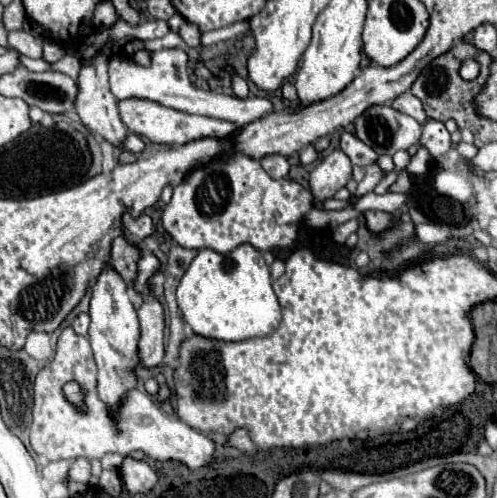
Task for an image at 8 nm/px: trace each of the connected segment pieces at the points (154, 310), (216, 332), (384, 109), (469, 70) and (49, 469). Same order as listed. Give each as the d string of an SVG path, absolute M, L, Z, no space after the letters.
M150 297L140 305L138 319L140 319L138 341L140 365L146 369L158 367L164 357L164 313L156 297Z
M248 243L226 255L212 249L200 249L186 269L176 297L184 321L196 335L208 339L230 343L268 337L282 319L280 303L272 291L270 267L262 259L262 253Z
M372 105L354 121L356 137L378 155L394 155L418 143L422 125L390 105Z
M466 59L466 61L462 63L462 67L460 67L460 77L466 79L466 81L472 81L472 79L476 79L478 75L480 75L480 65L478 65L478 61Z
M56 461L56 463L48 463L42 469L42 473L48 481L64 481L68 475L68 467L70 467L68 461Z

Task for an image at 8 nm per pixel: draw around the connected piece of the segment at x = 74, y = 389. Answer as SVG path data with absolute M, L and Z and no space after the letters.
M76 383L64 385L64 393L66 393L66 397L68 397L70 403L74 403L80 409L84 409L84 395L82 395L82 391L80 391L80 387Z

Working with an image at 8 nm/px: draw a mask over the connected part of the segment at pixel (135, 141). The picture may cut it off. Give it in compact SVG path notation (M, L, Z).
M130 133L124 141L122 141L122 147L126 149L126 151L132 151L132 153L140 153L142 149L144 149L144 143L142 143L142 139L138 137L138 135L134 135L134 133Z

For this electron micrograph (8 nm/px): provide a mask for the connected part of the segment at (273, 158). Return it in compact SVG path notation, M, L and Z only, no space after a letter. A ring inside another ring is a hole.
M278 153L262 157L260 163L262 163L262 167L266 169L266 173L270 173L270 177L274 177L274 179L286 177L286 175L288 175L288 169L290 169L286 157L284 157L284 155L278 155Z

